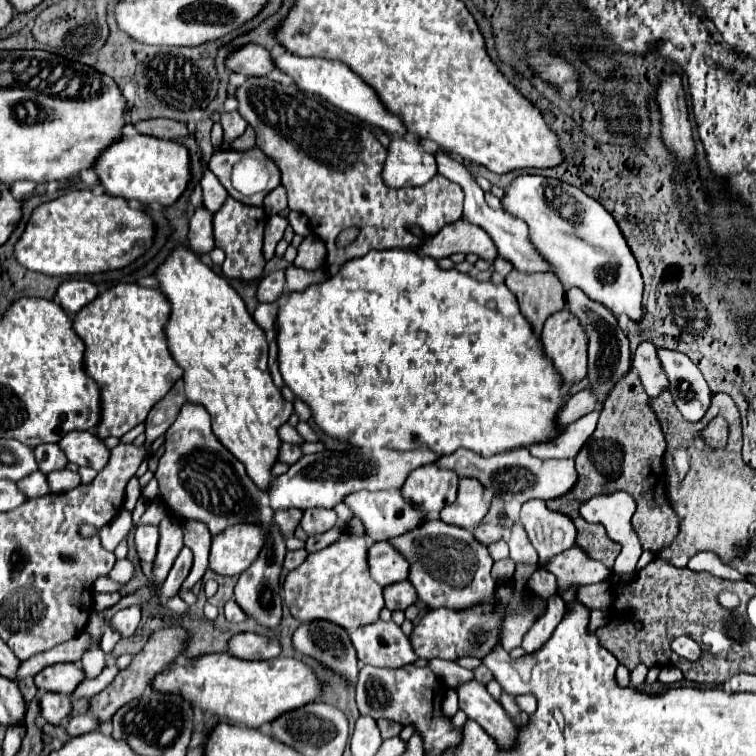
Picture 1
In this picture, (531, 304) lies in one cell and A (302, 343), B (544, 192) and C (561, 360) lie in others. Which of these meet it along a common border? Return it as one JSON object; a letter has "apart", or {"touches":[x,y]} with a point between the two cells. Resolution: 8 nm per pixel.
{"A":{"touches":[520,309]},"B":{"touches":[559,280]},"C":{"touches":[547,317]}}

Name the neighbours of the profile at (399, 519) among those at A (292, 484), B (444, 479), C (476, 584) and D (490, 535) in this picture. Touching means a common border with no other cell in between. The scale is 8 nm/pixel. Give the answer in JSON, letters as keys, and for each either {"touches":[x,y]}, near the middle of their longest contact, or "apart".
{"A":{"touches":[371,491]},"B":{"touches":[413,504]},"C":{"touches":[409,531]},"D":"apart"}

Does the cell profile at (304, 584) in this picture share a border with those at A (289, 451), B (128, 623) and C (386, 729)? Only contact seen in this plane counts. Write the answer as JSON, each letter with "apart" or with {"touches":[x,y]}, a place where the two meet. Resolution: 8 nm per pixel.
{"A":"apart","B":"apart","C":"apart"}

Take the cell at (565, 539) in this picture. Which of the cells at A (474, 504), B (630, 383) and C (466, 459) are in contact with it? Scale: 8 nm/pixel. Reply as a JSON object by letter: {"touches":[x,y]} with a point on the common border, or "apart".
{"A":"apart","B":{"touches":[564,515]},"C":{"touches":[535,499]}}

